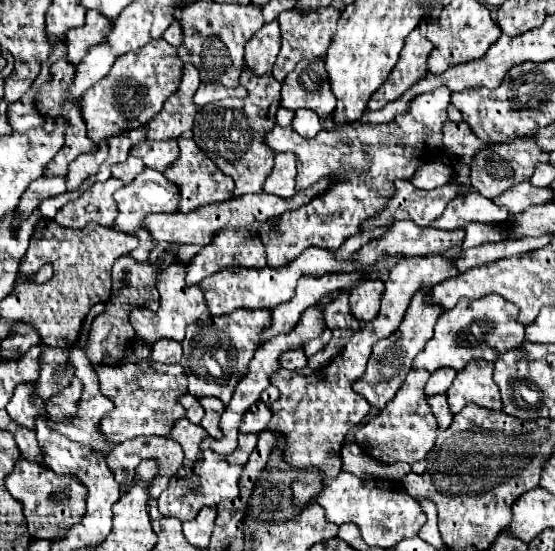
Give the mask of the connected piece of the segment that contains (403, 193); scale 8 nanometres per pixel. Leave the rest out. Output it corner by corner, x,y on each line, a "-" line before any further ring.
409,180
395,182
395,194
389,198
385,210
369,218
361,224
361,230
373,230
375,226
383,224
383,216
389,220
411,220
417,226
429,226
443,208
447,206
447,196
443,188
435,190
419,190

